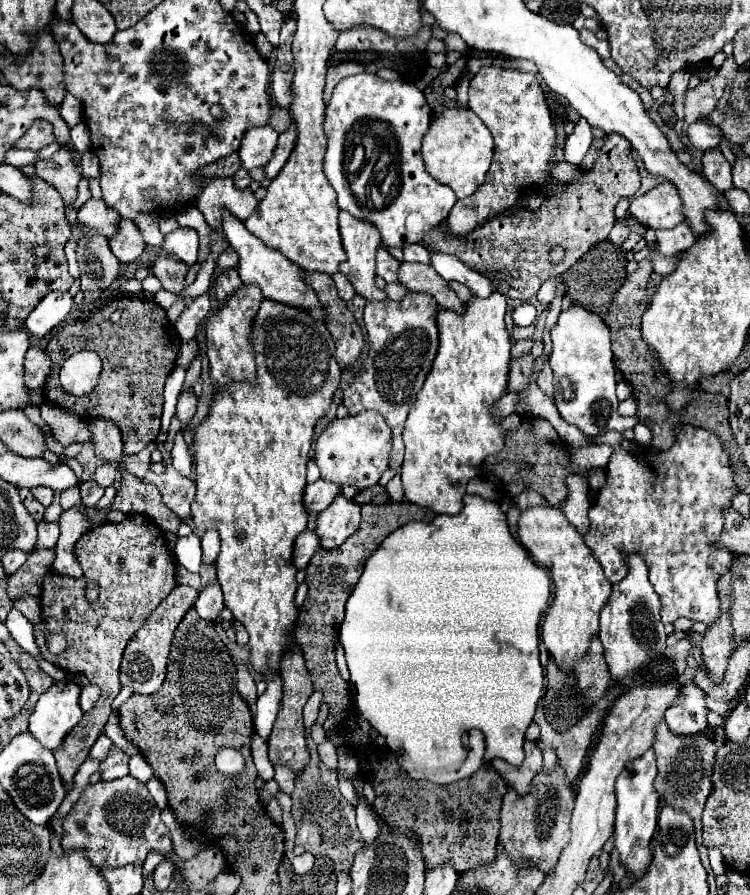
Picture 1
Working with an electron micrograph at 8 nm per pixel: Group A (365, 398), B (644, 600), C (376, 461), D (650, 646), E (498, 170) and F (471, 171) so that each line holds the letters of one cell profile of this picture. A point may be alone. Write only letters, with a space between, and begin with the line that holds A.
A
B D
C
E
F

